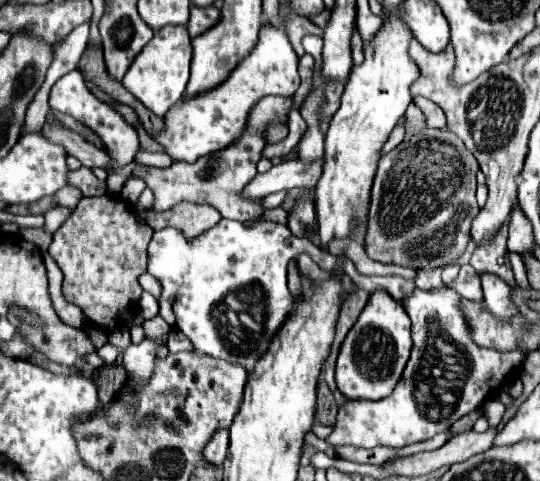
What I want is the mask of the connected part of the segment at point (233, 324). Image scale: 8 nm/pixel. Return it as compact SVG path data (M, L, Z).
M222 218L214 228L202 232L196 238L186 238L178 228L162 228L154 232L154 238L148 246L148 272L160 282L162 294L158 298L160 302L160 316L172 326L178 328L194 346L196 352L202 352L206 356L218 358L218 360L230 360L232 364L242 364L246 372L254 372L256 362L264 352L268 352L274 336L282 328L282 324L290 318L290 312L294 312L294 302L286 286L286 270L288 262L306 250L312 259L323 270L332 271L341 269L360 288L366 288L368 292L374 292L378 286L386 288L400 304L404 304L404 296L414 290L412 282L402 280L400 276L365 276L356 270L354 263L345 256L334 256L324 253L318 246L312 246L310 242L296 238L286 224L276 222L258 222L252 228L246 228L242 222L226 220Z

